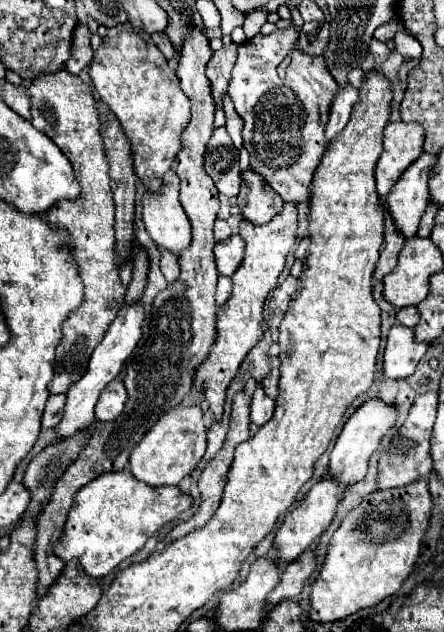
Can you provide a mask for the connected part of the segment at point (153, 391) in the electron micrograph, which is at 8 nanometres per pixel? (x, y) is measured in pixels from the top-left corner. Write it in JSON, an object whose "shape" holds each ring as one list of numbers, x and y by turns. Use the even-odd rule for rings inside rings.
{"shape":[[194,26,188,28,178,56,176,76,180,80,184,94,192,102,190,110,192,116,182,132,182,150,174,160,174,170,180,176,180,202,192,224,192,242,178,258,180,278,174,284,168,284,168,288,164,288,152,304,150,312,152,322,148,340,134,352,134,356,126,364,124,386,128,392,128,400,122,416,116,418,114,422,96,422,94,436,88,440,86,448,80,452,76,462,72,462,70,468,64,472,64,476,56,482,50,502,38,516,36,524,38,538,34,544,34,562,38,570,36,582,38,598,48,594,50,586,56,582,56,578,62,574,66,566,66,562,54,554,54,544,60,540,64,532,66,516,74,502,74,494,102,472,124,470,128,466,130,452,138,446,144,434,156,424,156,420,164,414,164,410,178,406,184,400,184,396,192,390,194,372,198,364,206,358,206,352,210,350,216,338,214,290,218,274,214,270,212,256,212,248,216,244,212,236,212,224,218,214,218,188,204,172,204,152,214,132,214,100,210,92,210,80,206,78,206,64,212,54,214,52,210,48,206,34]]}

